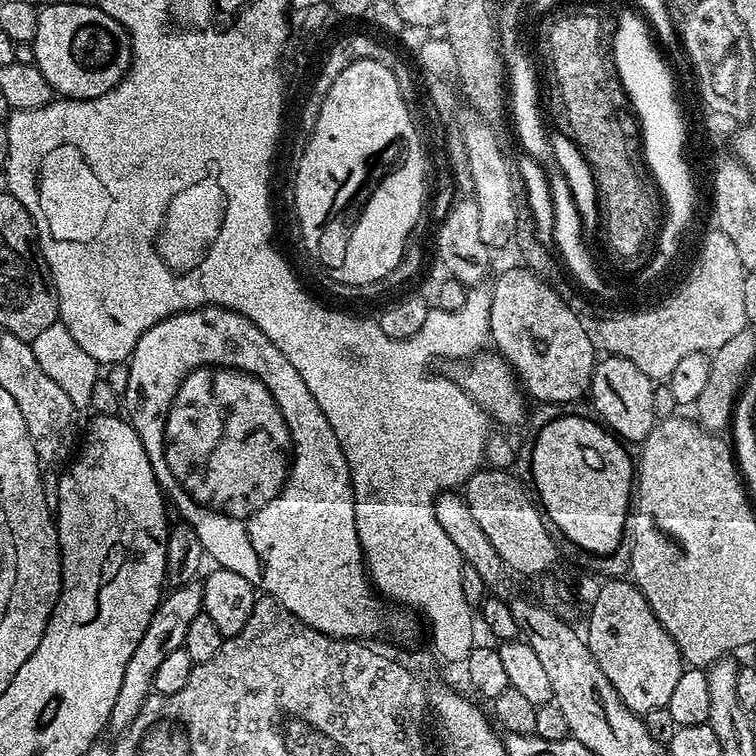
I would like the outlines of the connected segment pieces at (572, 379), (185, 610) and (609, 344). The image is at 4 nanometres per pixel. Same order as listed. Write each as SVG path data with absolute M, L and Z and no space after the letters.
M509 266L509 268L497 278L496 285L491 285L490 295L492 301L490 302L490 314L488 315L490 318L488 335L491 343L494 345L495 351L499 352L500 355L507 360L508 365L512 367L513 372L516 374L516 379L519 380L522 385L523 391L527 393L533 401L542 403L562 403L567 406L572 406L575 400L580 400L583 396L585 399L585 397L589 395L592 387L592 372L595 370L598 363L598 355L596 356L597 345L594 343L594 340L594 345L592 345L592 340L588 337L587 332L589 329L582 322L578 322L574 310L570 310L570 306L566 306L564 299L559 296L545 280L539 280L528 268L517 268L515 266Z
M193 582L180 587L173 587L161 599L160 604L154 610L150 618L150 626L146 626L146 634L138 642L134 649L134 654L130 654L130 662L126 662L126 678L122 678L122 690L118 690L118 698L114 701L112 711L111 727L119 730L127 729L133 724L142 710L142 706L147 702L149 696L153 695L154 674L158 670L160 663L174 650L184 647L186 642L186 630L194 618L202 611L204 603L202 594L204 593L203 583Z
M711 235L704 244L704 256L699 260L699 268L695 268L694 278L669 303L663 304L655 312L644 312L643 316L618 314L603 321L604 325L600 328L601 341L599 340L602 348L604 343L603 351L634 362L634 366L638 366L638 370L642 370L642 374L646 374L654 382L667 381L668 376L674 374L674 366L678 366L678 362L681 358L686 358L686 354L716 352L726 346L726 342L730 342L730 337L737 333L737 329L749 324L742 290L745 271L738 259L738 250L732 248L732 244L724 236Z

